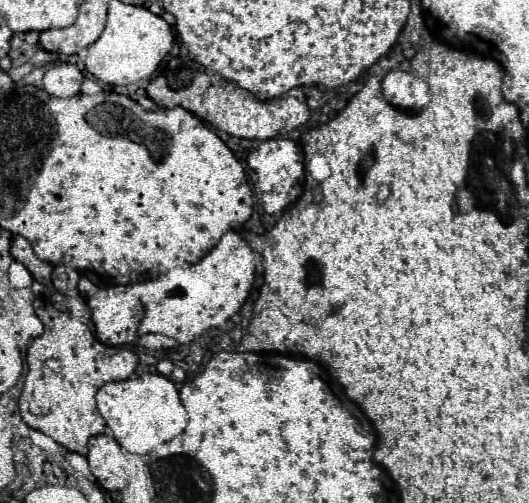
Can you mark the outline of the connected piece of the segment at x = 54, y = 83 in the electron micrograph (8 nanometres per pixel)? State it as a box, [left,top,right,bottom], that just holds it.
[42,62,84,98]

